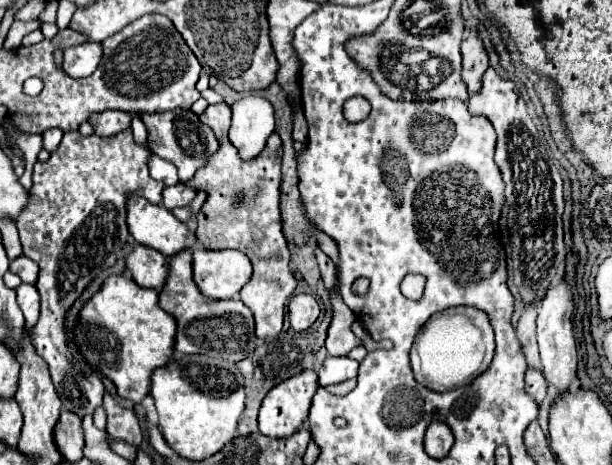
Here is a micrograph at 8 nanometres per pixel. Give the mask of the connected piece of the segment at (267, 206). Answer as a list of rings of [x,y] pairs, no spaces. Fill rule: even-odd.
[[[225,102],[208,105],[208,109],[200,115],[200,121],[212,127],[220,141],[220,149],[210,157],[208,165],[186,183],[196,191],[208,193],[208,199],[196,217],[196,237],[204,249],[238,249],[248,255],[254,273],[252,279],[242,287],[240,299],[254,313],[256,335],[262,339],[272,339],[282,331],[286,303],[298,285],[294,273],[288,267],[290,251],[282,233],[280,217],[282,141],[276,132],[272,133],[262,155],[246,163],[238,157],[236,147],[232,147],[228,138],[230,106]]]

